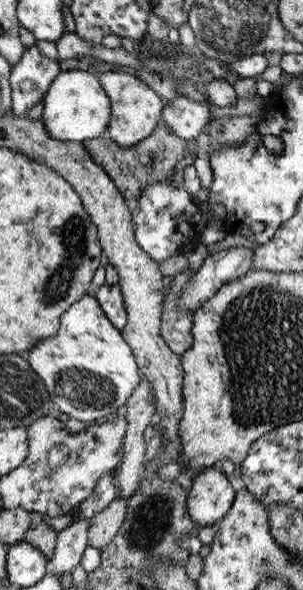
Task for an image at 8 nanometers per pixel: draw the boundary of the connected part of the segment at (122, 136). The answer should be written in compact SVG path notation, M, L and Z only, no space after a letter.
M104 67L99 73L99 78L106 94L112 99L112 118L105 135L124 148L133 147L140 143L140 140L145 141L154 133L160 120L160 95L139 77L123 71L112 71Z

